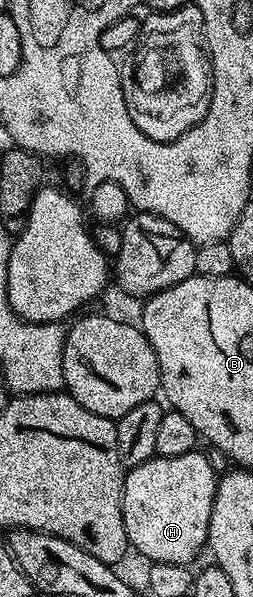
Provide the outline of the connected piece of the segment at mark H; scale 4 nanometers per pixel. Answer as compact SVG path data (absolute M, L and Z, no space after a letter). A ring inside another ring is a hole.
M196 451L194 453L186 453L185 455L175 455L173 457L150 457L145 463L141 463L137 467L126 470L125 476L123 478L123 522L125 523L125 535L127 536L127 543L130 548L141 551L141 555L145 555L153 563L181 563L185 566L190 566L192 564L191 560L198 555L199 552L204 552L207 543L207 532L209 531L209 519L211 518L211 512L213 511L213 503L215 502L215 486L217 484L217 472L215 473L216 466L213 462L208 459L206 452Z

